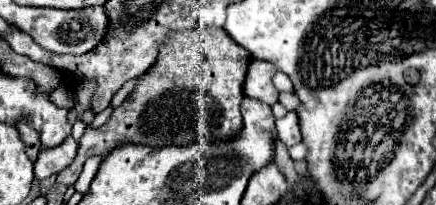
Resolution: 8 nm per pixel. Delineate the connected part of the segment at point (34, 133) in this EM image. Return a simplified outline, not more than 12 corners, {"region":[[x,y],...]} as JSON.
{"region":[[18,122],[28,158],[34,162],[40,148],[38,130]]}

